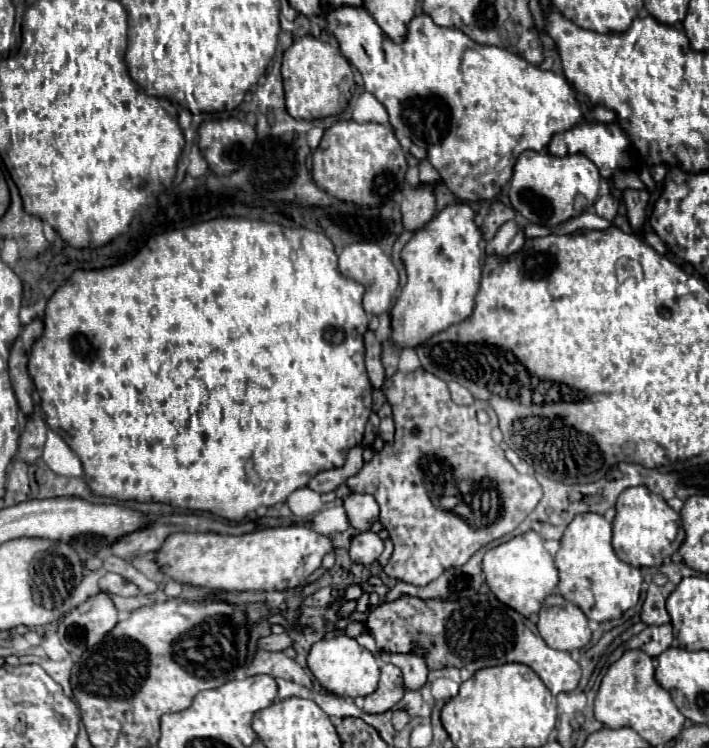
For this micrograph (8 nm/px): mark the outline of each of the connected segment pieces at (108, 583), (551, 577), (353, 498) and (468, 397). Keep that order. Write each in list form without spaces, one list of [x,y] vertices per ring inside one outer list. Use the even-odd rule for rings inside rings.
[[[107,573],[105,577],[101,577],[99,581],[99,587],[111,595],[121,595],[121,597],[137,597],[141,595],[139,587],[129,583],[127,579],[123,579],[121,575],[117,573]]]
[[[527,531],[519,537],[513,537],[507,543],[501,543],[493,549],[489,549],[483,557],[483,573],[485,583],[489,585],[491,593],[523,617],[529,617],[533,613],[539,613],[543,601],[552,594],[559,594],[559,575],[555,567],[555,553],[559,551],[559,541],[545,541],[539,533]],[[551,553],[551,555],[549,555]]]
[[[351,493],[345,497],[345,511],[349,525],[357,531],[369,531],[371,525],[379,519],[379,505],[371,495]]]
[[[449,381],[447,385],[449,385],[451,399],[453,399],[457,405],[471,405],[471,403],[473,403],[473,395],[471,395],[465,387],[461,387],[461,385],[455,383],[455,381]]]

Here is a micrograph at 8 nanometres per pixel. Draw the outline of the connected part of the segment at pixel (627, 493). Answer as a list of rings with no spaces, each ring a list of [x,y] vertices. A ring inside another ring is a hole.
[[[629,487],[617,499],[617,515],[613,519],[613,549],[617,557],[633,567],[659,567],[685,541],[681,517],[661,495],[649,493],[647,487]]]

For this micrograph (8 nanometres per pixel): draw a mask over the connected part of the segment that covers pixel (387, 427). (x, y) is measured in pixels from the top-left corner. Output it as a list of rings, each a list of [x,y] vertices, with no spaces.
[[[391,417],[381,419],[381,427],[379,427],[379,435],[383,441],[393,441],[393,433],[395,433],[395,425]]]

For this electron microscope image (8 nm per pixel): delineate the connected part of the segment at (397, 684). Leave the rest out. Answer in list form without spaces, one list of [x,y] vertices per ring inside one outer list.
[[[387,663],[381,667],[381,679],[379,679],[377,691],[365,697],[363,711],[371,715],[385,713],[393,709],[395,703],[401,701],[403,693],[405,693],[405,687],[403,687],[403,677],[401,677],[399,667]]]

